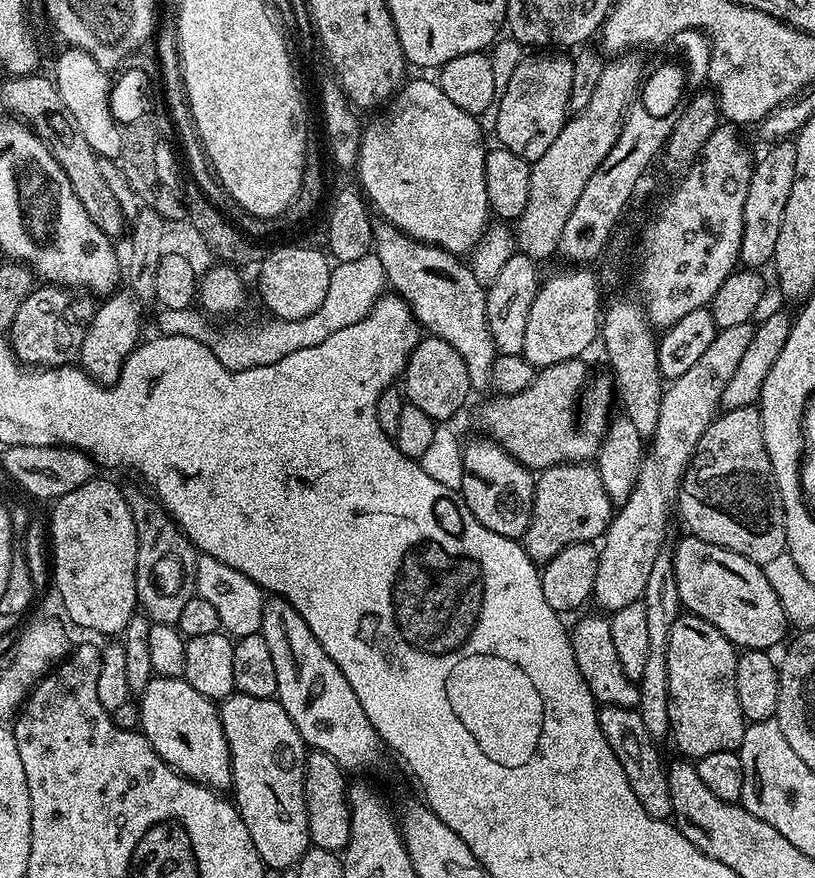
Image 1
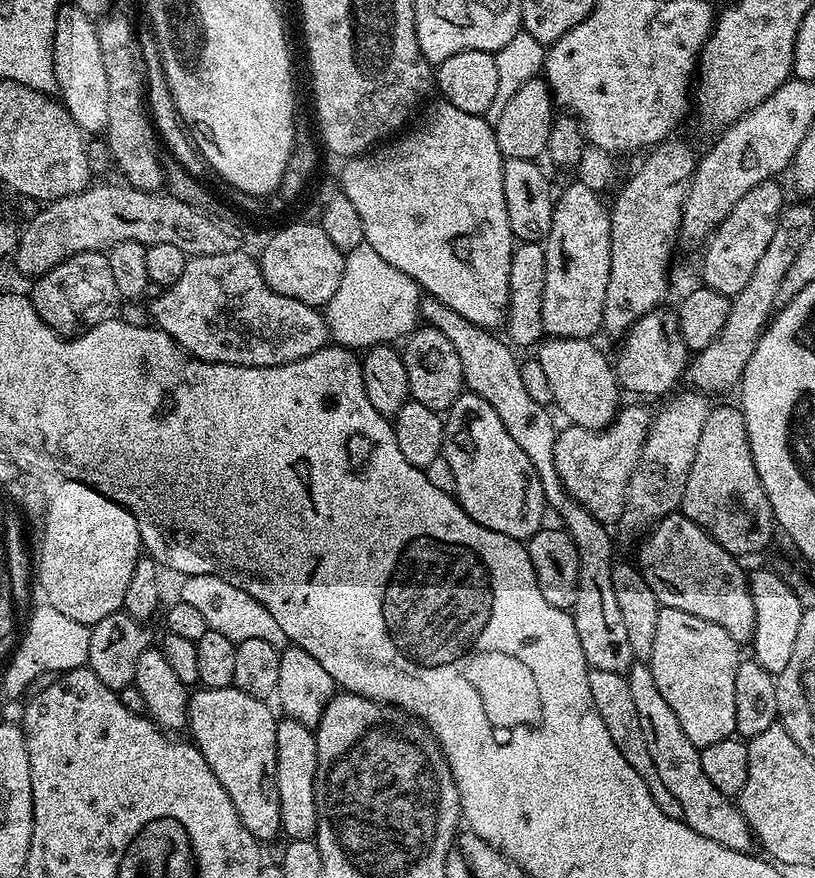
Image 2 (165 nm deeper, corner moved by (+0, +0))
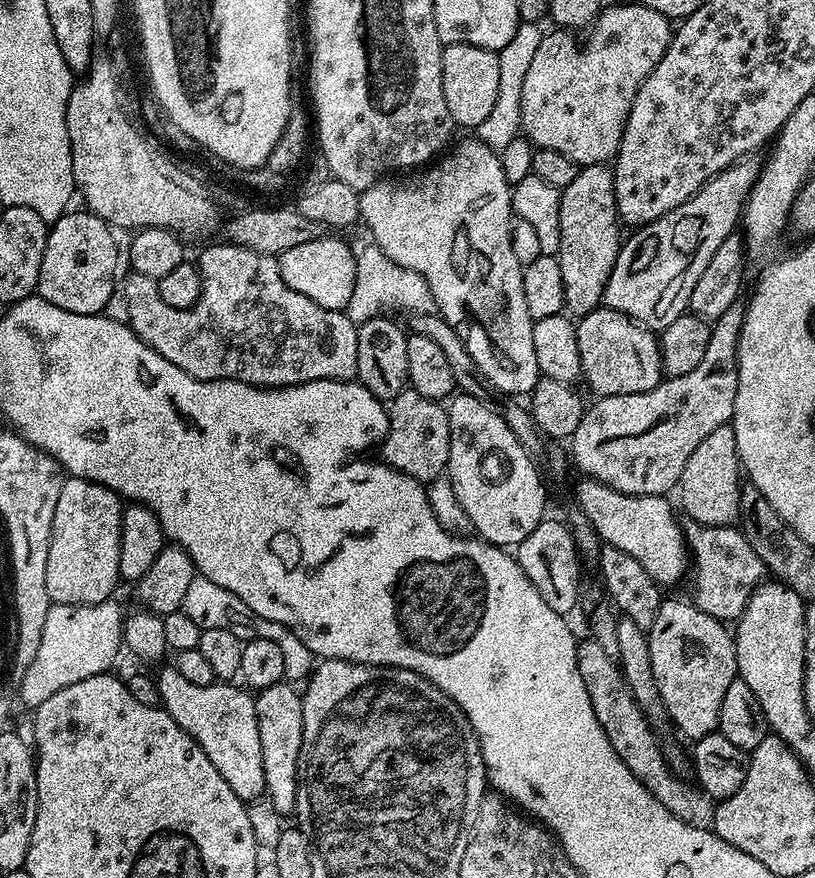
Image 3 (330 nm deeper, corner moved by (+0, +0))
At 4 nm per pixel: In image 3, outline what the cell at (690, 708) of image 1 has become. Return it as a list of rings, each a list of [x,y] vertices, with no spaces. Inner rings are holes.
[[[665,599],[658,610],[658,618],[654,618],[654,626],[646,631],[650,646],[650,666],[654,666],[654,682],[658,686],[664,709],[668,711],[668,720],[676,723],[677,730],[689,736],[689,741],[695,742],[718,729],[718,710],[722,710],[722,697],[726,695],[730,682],[738,679],[736,641],[725,621],[715,620],[696,607],[695,603],[685,600]]]

